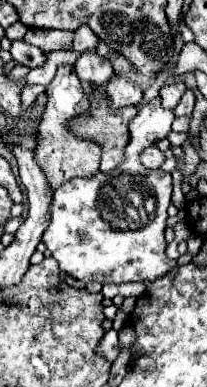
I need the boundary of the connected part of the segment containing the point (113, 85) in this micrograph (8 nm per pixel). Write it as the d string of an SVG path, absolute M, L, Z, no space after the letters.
M114 75L112 81L108 83L106 89L106 97L110 103L110 109L122 109L122 107L130 107L130 105L138 105L142 101L142 91L128 79Z

